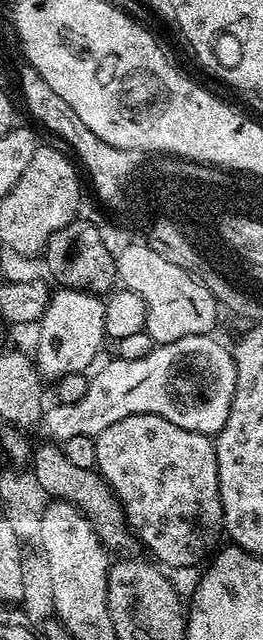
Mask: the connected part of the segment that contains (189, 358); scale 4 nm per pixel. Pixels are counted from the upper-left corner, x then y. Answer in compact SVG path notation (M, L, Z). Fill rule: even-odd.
M213 334L193 335L180 337L180 341L159 343L154 346L152 353L148 353L148 357L139 357L137 361L111 358L111 363L104 364L94 376L89 376L87 395L80 401L75 404L58 403L45 408L40 419L40 428L46 434L43 436L59 445L68 437L97 437L104 433L104 429L108 429L108 425L116 425L116 421L124 421L124 417L132 415L164 417L164 421L172 421L172 425L180 425L180 429L211 437L217 435L228 421L236 389L236 367L231 348L214 338Z

